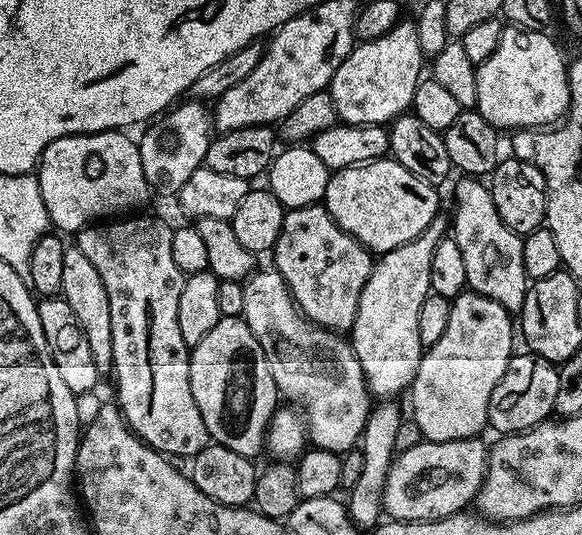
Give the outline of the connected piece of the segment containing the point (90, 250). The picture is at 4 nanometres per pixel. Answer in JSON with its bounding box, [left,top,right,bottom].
[74,215,210,459]

